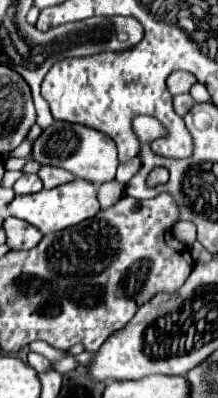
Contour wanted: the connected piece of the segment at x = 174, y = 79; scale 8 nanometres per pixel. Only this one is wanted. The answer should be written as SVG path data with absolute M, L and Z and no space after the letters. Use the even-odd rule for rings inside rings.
M171 72L169 78L167 78L167 88L175 96L175 94L181 94L181 92L187 92L193 82L197 82L197 80L189 72Z

